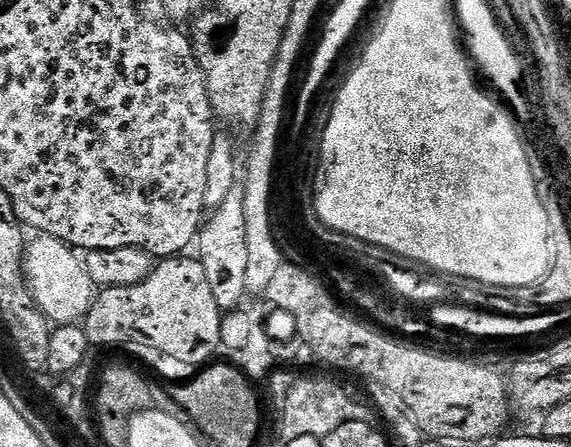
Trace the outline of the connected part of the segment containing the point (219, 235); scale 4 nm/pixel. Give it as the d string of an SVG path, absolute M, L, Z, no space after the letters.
M236 188L230 192L222 206L211 211L198 235L199 246L198 260L202 268L206 268L206 281L210 284L210 292L214 292L214 300L220 305L221 311L237 309L244 294L249 293L246 284L246 208L243 189Z

